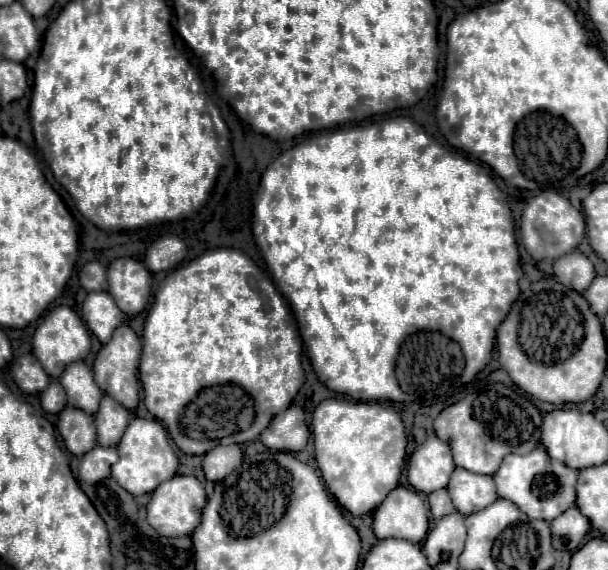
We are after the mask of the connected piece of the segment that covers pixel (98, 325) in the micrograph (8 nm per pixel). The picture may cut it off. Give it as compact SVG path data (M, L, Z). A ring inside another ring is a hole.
M93 291L83 303L83 319L101 343L111 339L111 333L125 321L125 313L113 303L107 291Z

